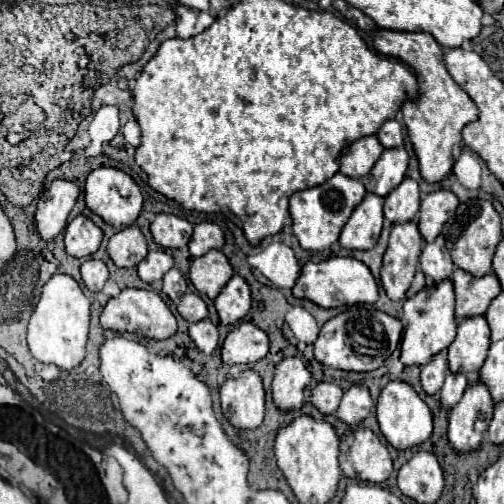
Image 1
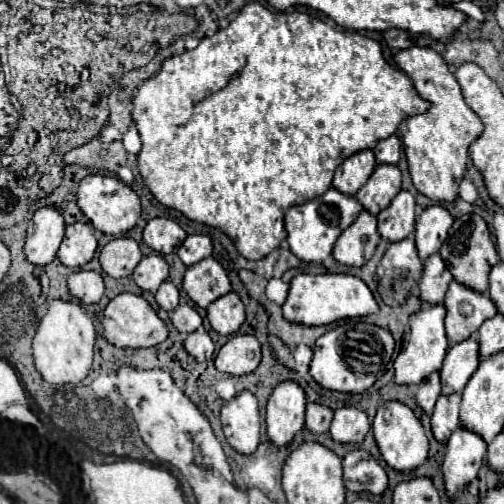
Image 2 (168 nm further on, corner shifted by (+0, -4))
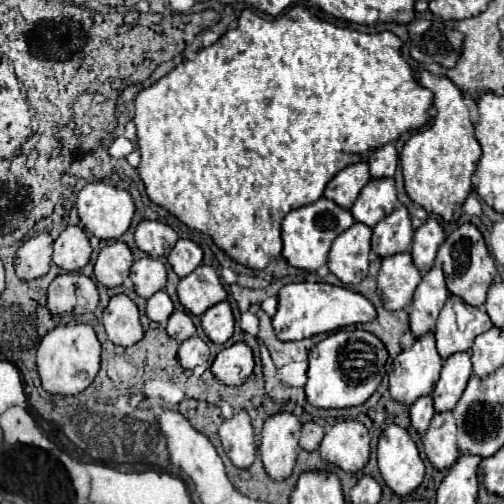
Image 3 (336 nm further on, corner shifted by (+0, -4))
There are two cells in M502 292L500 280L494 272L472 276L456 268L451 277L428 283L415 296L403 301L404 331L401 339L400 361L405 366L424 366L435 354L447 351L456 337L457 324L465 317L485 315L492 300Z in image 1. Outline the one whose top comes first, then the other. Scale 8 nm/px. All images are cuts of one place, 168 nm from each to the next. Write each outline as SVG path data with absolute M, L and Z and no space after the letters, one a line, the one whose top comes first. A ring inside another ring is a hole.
M456 268L451 280L454 284L455 315L458 321L469 316L485 315L492 300L502 292L500 280L491 271L478 277Z
M451 277L437 283L428 283L415 296L403 301L404 331L401 339L400 361L405 366L424 366L435 354L447 351L456 337L455 293Z

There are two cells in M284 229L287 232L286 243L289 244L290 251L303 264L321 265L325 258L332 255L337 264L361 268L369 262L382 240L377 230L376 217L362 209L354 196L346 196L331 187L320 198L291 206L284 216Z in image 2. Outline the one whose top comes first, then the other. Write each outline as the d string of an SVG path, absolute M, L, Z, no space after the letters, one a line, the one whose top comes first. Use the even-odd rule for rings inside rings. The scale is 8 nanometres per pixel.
M329 188L320 198L310 200L304 204L291 206L284 216L284 229L287 232L286 243L289 244L290 251L299 260L305 263L321 263L332 255L334 243L340 234L351 227L352 222L358 218L362 212L362 206L354 196L346 196Z
M363 209L351 227L346 228L334 243L333 259L337 264L361 268L369 262L381 240L376 217Z

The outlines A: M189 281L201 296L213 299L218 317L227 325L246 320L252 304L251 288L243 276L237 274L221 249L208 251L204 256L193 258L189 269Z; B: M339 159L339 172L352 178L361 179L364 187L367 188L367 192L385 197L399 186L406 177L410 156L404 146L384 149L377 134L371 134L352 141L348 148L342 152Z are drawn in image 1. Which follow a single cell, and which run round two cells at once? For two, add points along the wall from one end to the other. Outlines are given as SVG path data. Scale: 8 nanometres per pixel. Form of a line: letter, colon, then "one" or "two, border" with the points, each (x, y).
A: two, border (236, 272), (223, 286), (213, 299)
B: two, border (384, 149), (366, 175), (361, 179)

